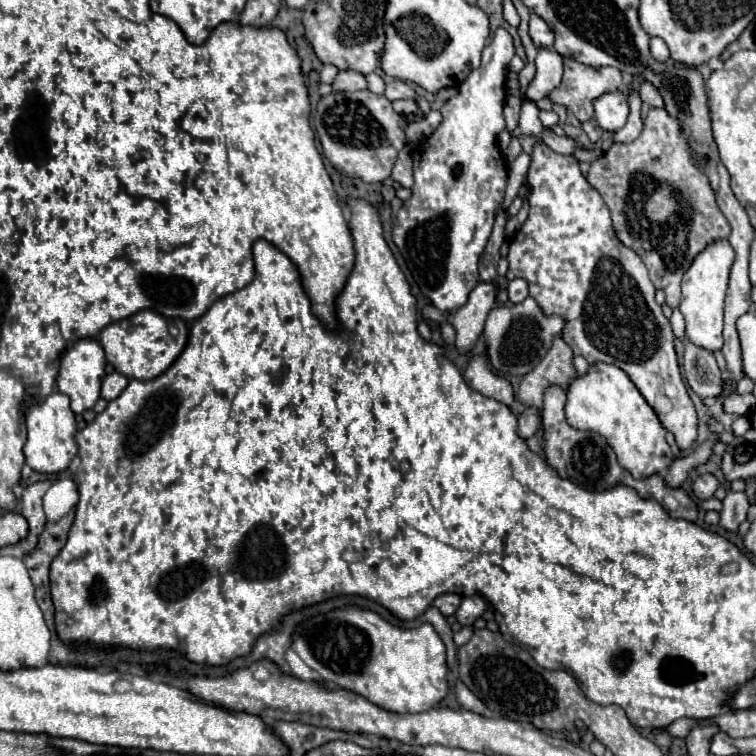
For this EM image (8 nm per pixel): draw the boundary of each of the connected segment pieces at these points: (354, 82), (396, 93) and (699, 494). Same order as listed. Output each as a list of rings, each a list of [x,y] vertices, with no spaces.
[[[342,70],[334,80],[334,90],[366,90],[366,78],[356,70]]]
[[[394,80],[394,82],[390,82],[390,84],[386,86],[384,96],[386,96],[388,100],[398,100],[398,98],[416,98],[416,90],[414,90],[410,84],[402,82],[402,80]]]
[[[700,474],[692,484],[692,492],[698,500],[708,500],[714,496],[718,486],[720,486],[720,482],[712,474]]]

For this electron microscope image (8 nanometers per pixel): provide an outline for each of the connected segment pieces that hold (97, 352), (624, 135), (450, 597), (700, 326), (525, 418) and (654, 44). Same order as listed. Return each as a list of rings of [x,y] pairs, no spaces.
[[[80,338],[60,356],[60,370],[56,376],[56,384],[58,384],[60,392],[70,396],[74,414],[82,414],[84,410],[92,408],[96,404],[96,400],[100,398],[100,384],[106,376],[104,366],[106,366],[104,350],[100,348],[100,342],[94,338]]]
[[[636,92],[630,94],[630,100],[628,100],[628,106],[630,106],[630,116],[628,116],[628,122],[624,128],[620,128],[616,134],[614,134],[614,142],[632,142],[640,136],[642,132],[642,118],[640,118],[640,108],[642,108],[642,100],[638,98]]]
[[[440,594],[436,600],[434,600],[434,606],[444,614],[444,616],[450,616],[458,610],[462,602],[462,596],[460,594]]]
[[[716,240],[708,244],[690,264],[682,276],[682,302],[680,312],[686,320],[686,332],[692,344],[716,352],[722,348],[722,324],[724,324],[724,298],[728,288],[728,276],[734,262],[734,252],[728,240]]]
[[[526,408],[518,418],[518,436],[530,438],[540,430],[540,412],[538,408]]]
[[[652,38],[650,40],[650,52],[652,52],[652,56],[656,56],[656,60],[668,60],[670,58],[668,46],[662,38]]]

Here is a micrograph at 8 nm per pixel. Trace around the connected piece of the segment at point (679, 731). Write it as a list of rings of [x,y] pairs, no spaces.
[[[680,718],[680,720],[674,720],[670,726],[666,726],[664,730],[672,736],[678,736],[678,738],[684,738],[688,734],[688,728],[692,728],[692,720],[688,718]]]

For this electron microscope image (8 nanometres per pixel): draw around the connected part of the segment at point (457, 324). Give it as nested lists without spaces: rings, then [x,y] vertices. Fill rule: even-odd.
[[[478,282],[476,288],[470,292],[464,306],[460,306],[454,312],[445,313],[433,305],[427,305],[422,310],[423,318],[441,323],[448,321],[456,328],[456,348],[460,352],[470,350],[480,332],[484,330],[484,320],[488,318],[488,312],[494,306],[496,290],[492,282]]]

